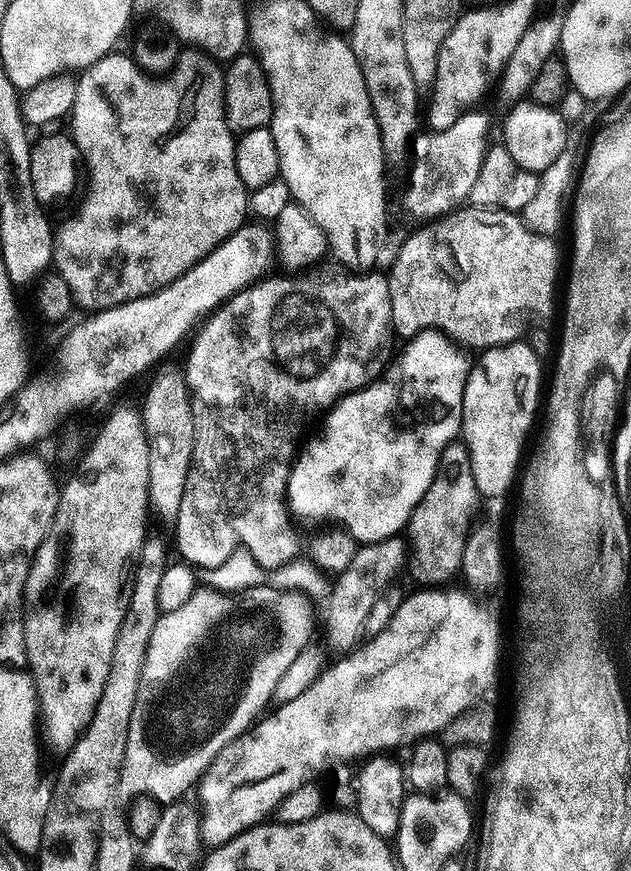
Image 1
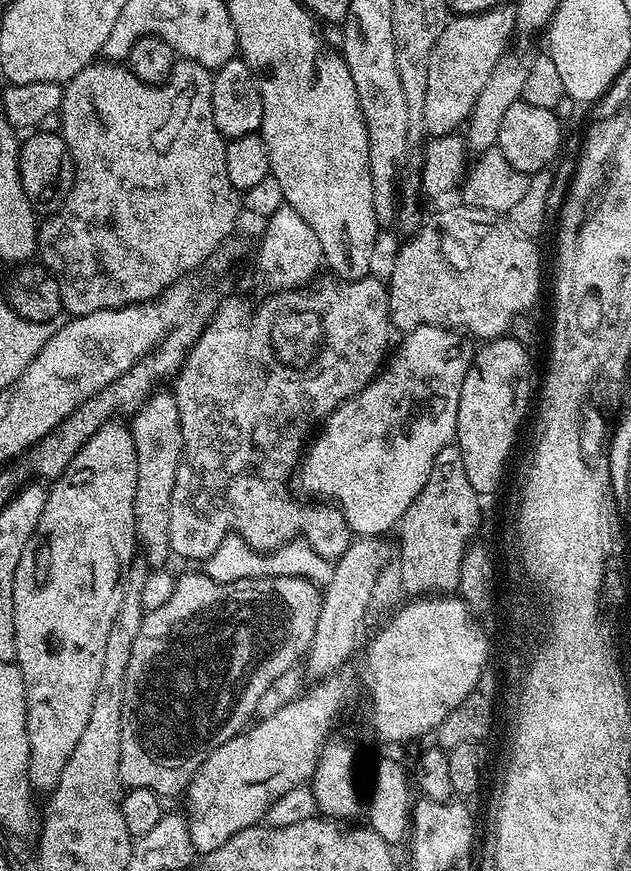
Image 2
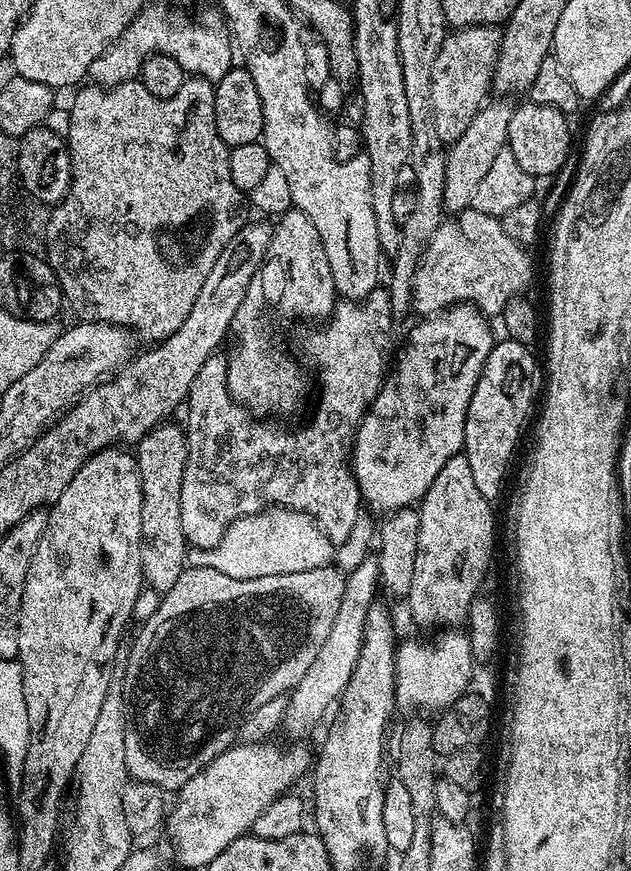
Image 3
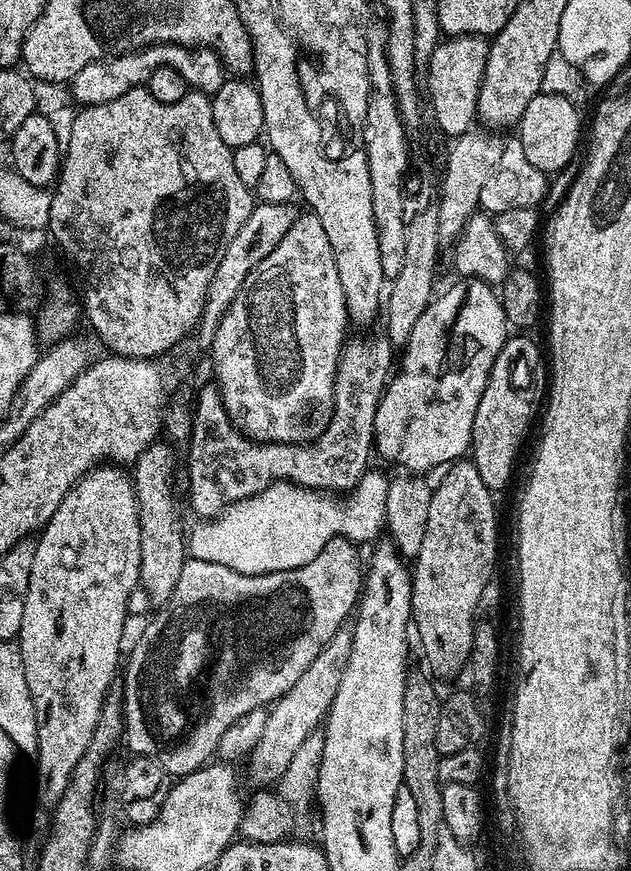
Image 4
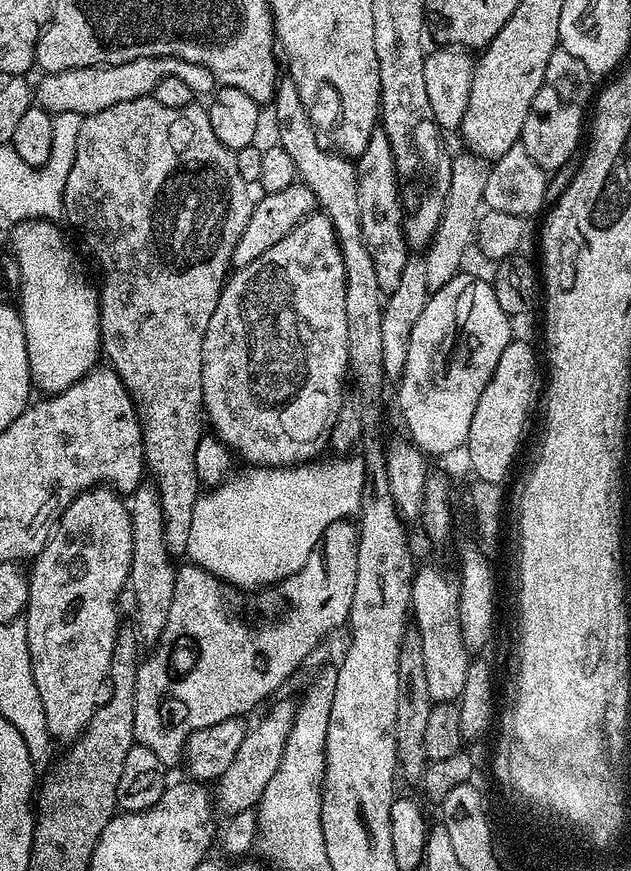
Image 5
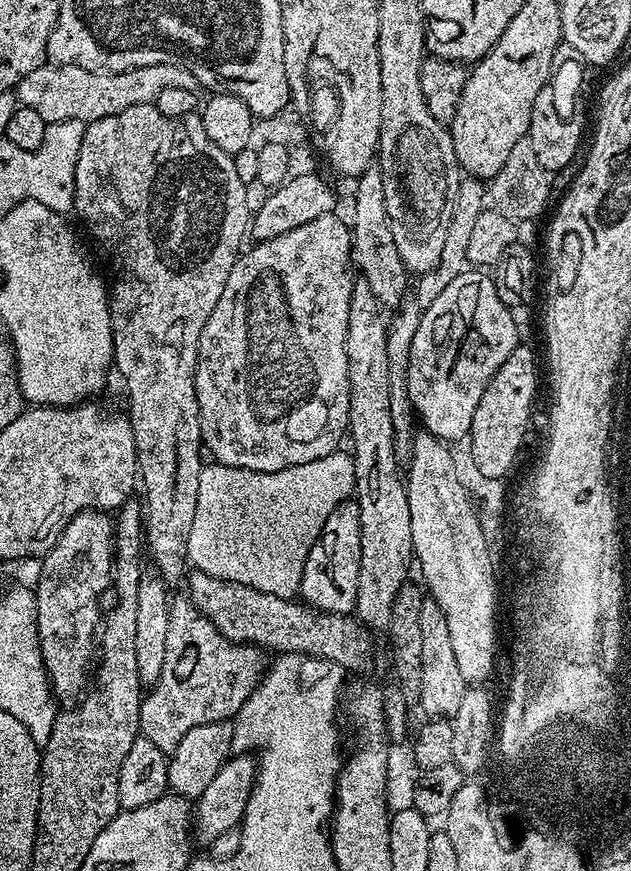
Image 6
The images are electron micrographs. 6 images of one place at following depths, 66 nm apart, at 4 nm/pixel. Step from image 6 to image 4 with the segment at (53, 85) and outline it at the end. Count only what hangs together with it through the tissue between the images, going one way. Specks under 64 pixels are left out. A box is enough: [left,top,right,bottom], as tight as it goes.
[70,44,226,105]

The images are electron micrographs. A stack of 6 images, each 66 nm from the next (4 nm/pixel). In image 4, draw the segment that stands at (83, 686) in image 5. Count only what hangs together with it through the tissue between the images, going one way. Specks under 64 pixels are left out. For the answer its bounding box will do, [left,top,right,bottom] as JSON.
[18,466,142,834]

